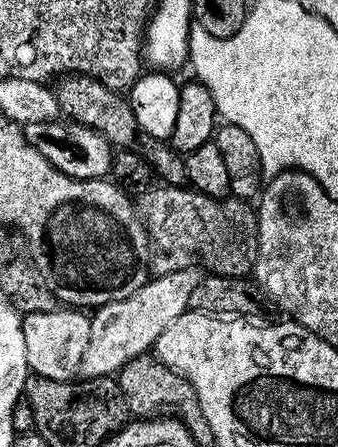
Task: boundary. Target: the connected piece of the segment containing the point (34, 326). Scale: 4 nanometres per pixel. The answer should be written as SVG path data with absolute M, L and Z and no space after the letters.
M59 307L23 316L24 351L28 351L28 367L33 376L69 381L78 373L90 334L90 317L82 313L85 312L78 307Z

